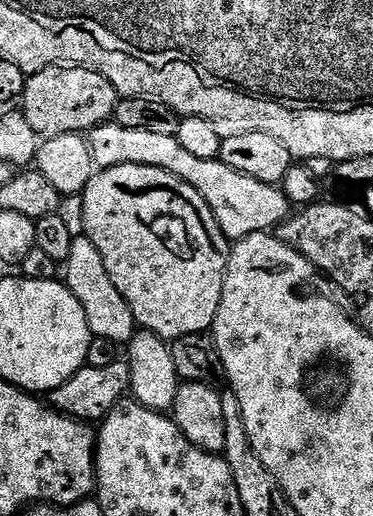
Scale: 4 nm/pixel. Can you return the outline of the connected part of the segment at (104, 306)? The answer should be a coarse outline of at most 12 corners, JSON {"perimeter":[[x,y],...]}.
{"perimeter":[[74,235],[63,283],[94,336],[128,345],[139,325],[103,254]]}

